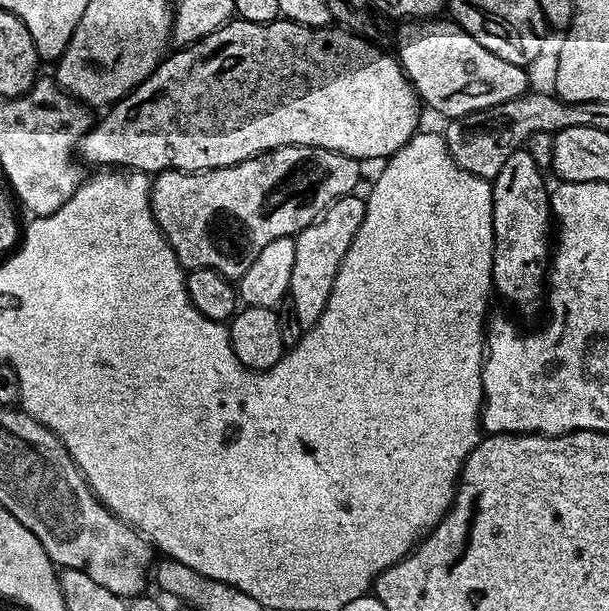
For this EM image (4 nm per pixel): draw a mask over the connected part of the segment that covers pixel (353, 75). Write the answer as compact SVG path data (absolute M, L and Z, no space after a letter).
M238 17L232 18L231 22L226 23L224 27L218 27L213 33L204 35L195 43L184 46L182 49L175 49L179 51L173 52L172 50L142 85L106 108L100 114L103 116L100 119L98 116L92 122L90 129L81 137L77 148L78 158L87 165L100 163L100 168L103 169L127 168L144 173L173 170L212 171L229 165L237 165L241 161L252 159L254 155L260 155L263 151L272 151L278 147L320 147L360 161L366 161L366 159L386 161L392 155L396 155L420 130L421 100L413 84L407 80L407 75L403 72L403 66L399 64L398 58L392 52L390 55L389 52L374 47L371 41L370 38L345 31L338 25L306 27L282 17L273 20L272 23L254 23Z

